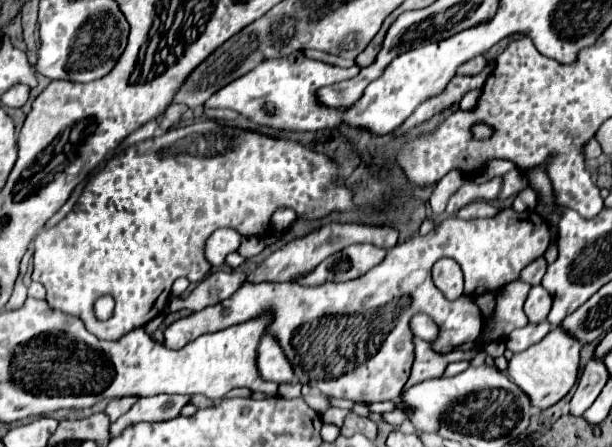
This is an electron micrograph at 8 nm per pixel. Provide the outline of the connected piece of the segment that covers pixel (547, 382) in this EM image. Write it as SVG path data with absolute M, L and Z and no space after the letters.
M555 327L551 329L549 335L545 335L541 343L531 345L527 351L513 355L507 367L507 375L515 385L519 385L531 397L535 409L547 409L555 405L559 399L563 399L575 385L581 347L583 343L577 337L573 337L567 329Z

